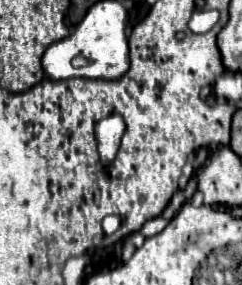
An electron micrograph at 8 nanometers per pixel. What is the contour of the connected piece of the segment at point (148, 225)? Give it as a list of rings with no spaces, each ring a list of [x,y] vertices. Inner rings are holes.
[[[158,215],[158,217],[150,219],[150,221],[146,221],[146,223],[144,223],[144,227],[140,229],[140,233],[142,233],[144,237],[152,237],[152,235],[160,233],[160,231],[162,231],[162,229],[164,229],[168,223],[170,223],[170,219],[166,219],[166,217]]]

